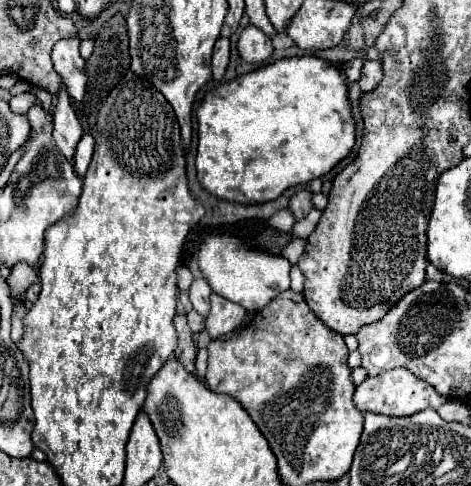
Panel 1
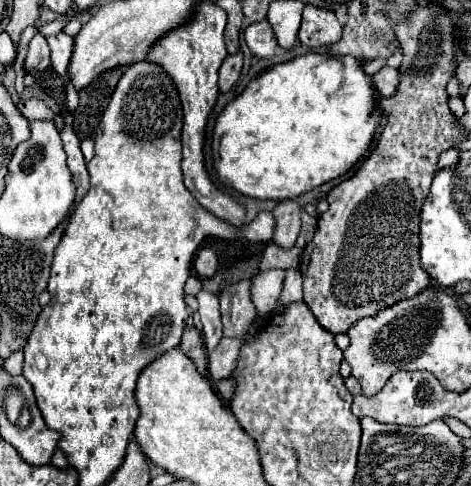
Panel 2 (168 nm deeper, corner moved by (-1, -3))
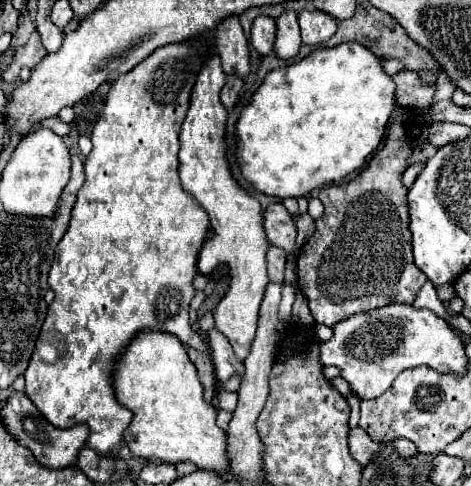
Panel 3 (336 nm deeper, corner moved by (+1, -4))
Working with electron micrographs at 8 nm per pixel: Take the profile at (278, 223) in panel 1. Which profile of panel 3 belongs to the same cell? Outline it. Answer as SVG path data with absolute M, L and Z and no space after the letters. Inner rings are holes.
M195 36L191 42L185 40L161 46L111 84L105 108L91 132L93 150L85 160L85 184L77 194L69 230L57 244L57 265L51 265L48 274L55 300L47 310L43 330L25 372L25 394L57 428L71 428L79 422L89 424L91 434L87 446L99 454L115 450L133 418L125 406L115 402L111 372L115 356L139 330L165 330L201 354L209 350L189 324L189 302L195 296L191 284L197 276L197 256L209 230L209 216L203 206L183 190L177 172L177 152L179 130L189 108L191 90L203 62L213 54L213 48L215 38L205 36ZM43 346L49 346L51 352L43 354Z

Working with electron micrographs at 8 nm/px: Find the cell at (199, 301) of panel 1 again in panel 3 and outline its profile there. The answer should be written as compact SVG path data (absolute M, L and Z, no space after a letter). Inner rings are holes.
M215 328L207 332L207 338L209 338L209 348L211 348L211 358L213 358L213 364L215 364L215 374L219 378L219 382L227 382L231 376L239 376L243 378L245 374L245 364L243 360L235 358L233 354L233 348L229 344L229 340L217 332Z

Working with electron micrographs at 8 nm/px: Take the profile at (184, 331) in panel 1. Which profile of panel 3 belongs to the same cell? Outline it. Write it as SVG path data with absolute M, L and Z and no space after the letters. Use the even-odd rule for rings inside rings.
M189 348L187 352L189 352L189 358L191 358L191 362L195 364L195 368L199 372L199 380L203 384L203 398L207 402L211 402L211 398L217 392L217 378L215 378L215 370L213 370L211 356L209 354L199 354L193 348Z

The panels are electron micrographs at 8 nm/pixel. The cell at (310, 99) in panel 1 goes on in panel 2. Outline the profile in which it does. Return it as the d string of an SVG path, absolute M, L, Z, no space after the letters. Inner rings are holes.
M307 53L279 63L251 79L233 101L225 105L213 127L211 159L217 179L251 199L295 199L331 179L345 175L367 151L379 113L375 111L375 89L353 57L327 57Z

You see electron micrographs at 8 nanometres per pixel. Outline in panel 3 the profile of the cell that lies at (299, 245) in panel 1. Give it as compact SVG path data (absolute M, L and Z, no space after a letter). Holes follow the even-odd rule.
M271 246L267 250L267 270L269 270L269 280L271 282L283 282L283 270L285 270L285 260L287 252L283 248Z

